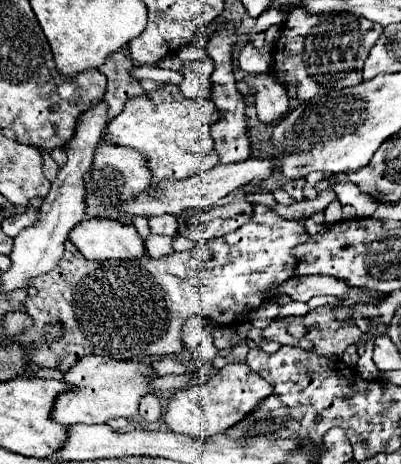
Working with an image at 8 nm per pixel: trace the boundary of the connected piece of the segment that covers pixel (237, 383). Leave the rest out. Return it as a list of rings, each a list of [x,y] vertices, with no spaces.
[[[228,363],[218,371],[216,377],[210,377],[206,383],[176,391],[176,395],[170,399],[168,411],[164,413],[164,423],[176,433],[186,433],[198,441],[206,441],[206,437],[222,433],[238,423],[256,407],[258,401],[268,397],[272,391],[274,387],[258,373],[250,371],[246,363]]]

